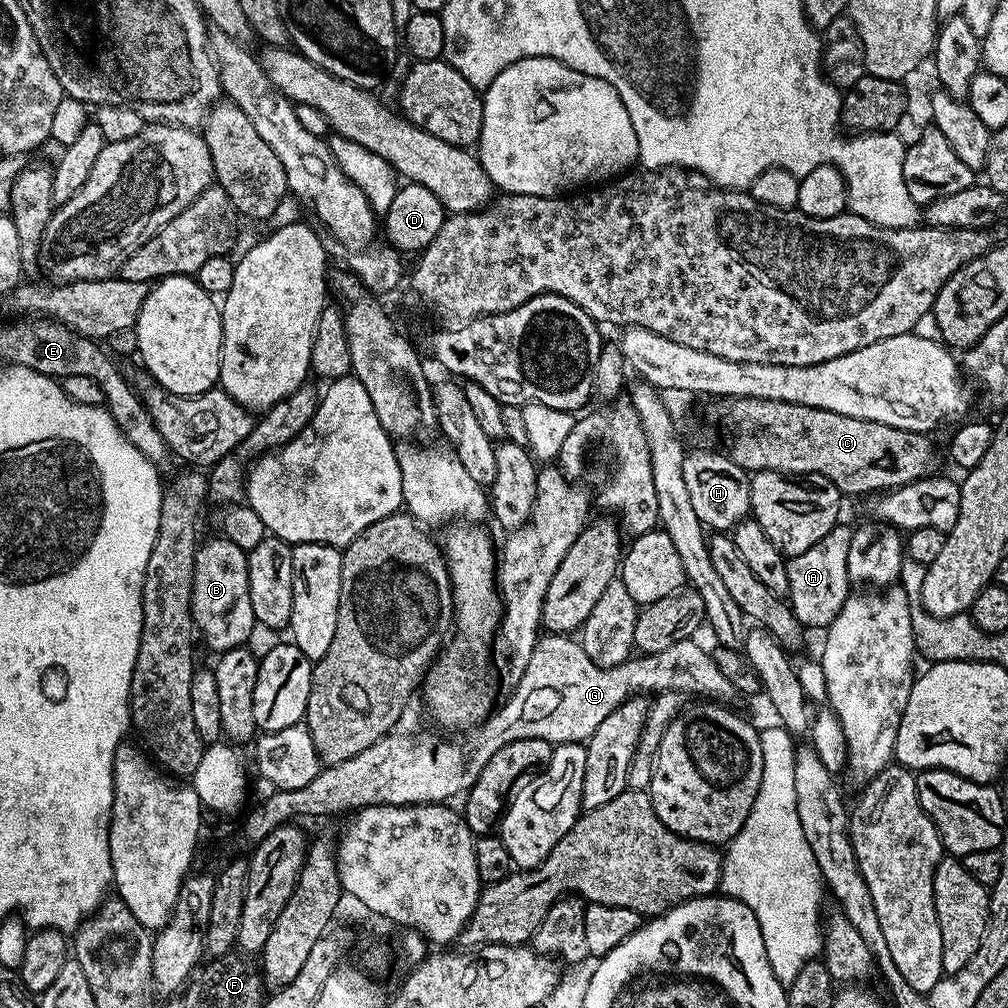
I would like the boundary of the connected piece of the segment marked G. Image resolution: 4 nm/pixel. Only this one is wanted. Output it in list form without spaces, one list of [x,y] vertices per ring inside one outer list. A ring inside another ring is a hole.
[[[549,632],[541,635],[526,670],[517,677],[514,692],[506,704],[498,708],[500,724],[504,724],[500,730],[504,743],[508,745],[525,738],[540,738],[553,746],[585,743],[618,706],[634,695],[650,691],[652,694],[698,692],[716,700],[734,698],[734,688],[714,662],[711,651],[697,642],[694,638],[683,639],[664,651],[629,657],[614,668],[600,668],[575,637]]]

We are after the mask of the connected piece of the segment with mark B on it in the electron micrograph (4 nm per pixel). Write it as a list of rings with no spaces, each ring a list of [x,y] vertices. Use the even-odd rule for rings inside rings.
[[[223,538],[208,540],[199,545],[194,558],[192,578],[192,622],[195,631],[216,654],[243,648],[250,630],[257,624],[254,606],[250,606],[250,574],[248,553],[234,542]]]

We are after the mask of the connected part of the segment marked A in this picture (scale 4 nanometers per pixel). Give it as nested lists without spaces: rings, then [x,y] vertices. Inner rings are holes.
[[[838,522],[826,534],[826,538],[818,538],[810,550],[802,550],[802,554],[788,560],[788,595],[792,613],[803,624],[805,629],[827,629],[834,622],[838,610],[848,601],[850,581],[846,570],[846,557],[850,554],[850,538],[853,529],[847,528],[844,522]]]

